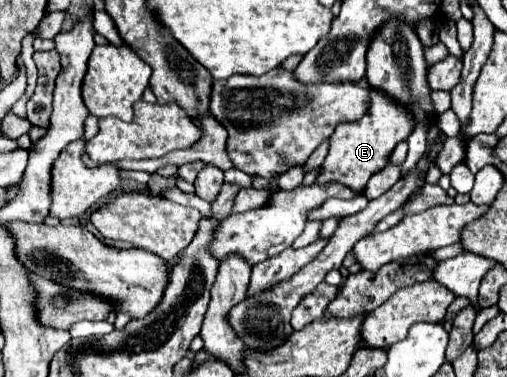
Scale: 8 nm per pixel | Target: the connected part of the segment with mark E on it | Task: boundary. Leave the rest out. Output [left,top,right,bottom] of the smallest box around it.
[316,89,414,193]

